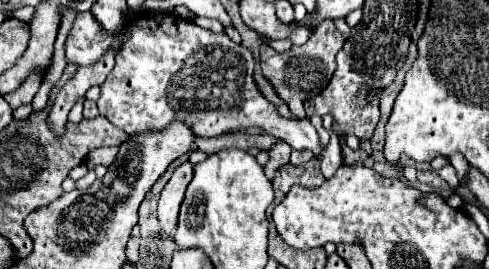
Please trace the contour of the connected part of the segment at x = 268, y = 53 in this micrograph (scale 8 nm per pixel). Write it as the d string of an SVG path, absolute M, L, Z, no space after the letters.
M324 21L314 29L306 45L294 45L290 51L284 51L284 53L274 51L270 45L260 47L260 67L264 77L274 85L276 93L288 103L290 111L296 117L306 117L304 99L308 99L310 95L318 95L332 79L336 69L334 59L336 59L336 53L342 49L342 45L344 45L344 37L334 27L334 21Z

